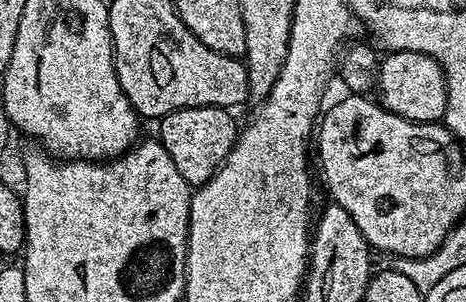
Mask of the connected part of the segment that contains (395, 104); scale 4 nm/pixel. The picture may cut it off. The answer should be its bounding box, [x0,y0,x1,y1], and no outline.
[377,52,448,124]

